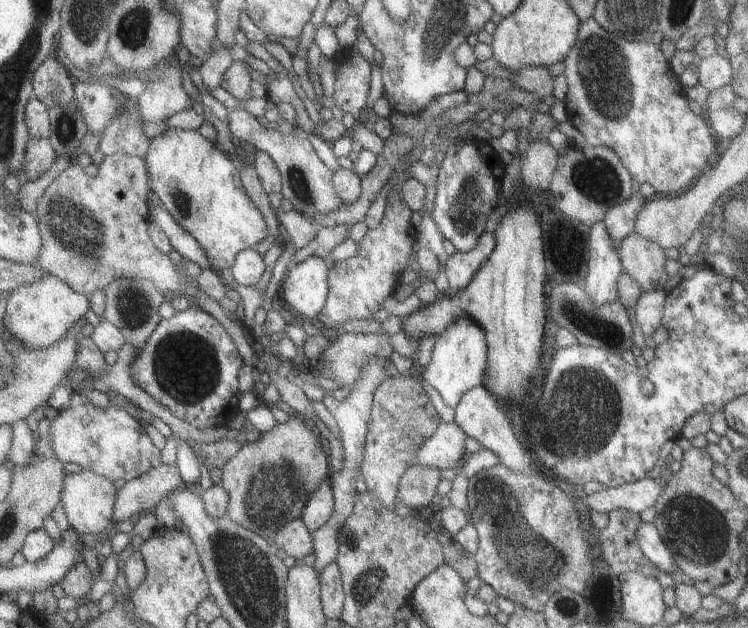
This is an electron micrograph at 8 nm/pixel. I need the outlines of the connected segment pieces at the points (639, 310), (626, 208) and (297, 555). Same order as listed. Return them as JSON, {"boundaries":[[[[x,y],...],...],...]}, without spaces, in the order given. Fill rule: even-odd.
{"boundaries":[[[[664,289],[643,292],[633,307],[635,308],[637,326],[640,327],[644,336],[652,335],[661,327],[666,296],[667,293],[664,292]]],[[[638,191],[636,194],[632,194],[626,202],[615,205],[606,212],[602,224],[606,226],[608,236],[610,236],[616,250],[619,250],[622,240],[632,233],[634,216],[644,208],[646,199],[648,198],[642,196],[641,192]]],[[[294,520],[282,528],[275,536],[275,542],[284,555],[297,561],[311,559],[315,552],[315,537],[304,520]]]]}

